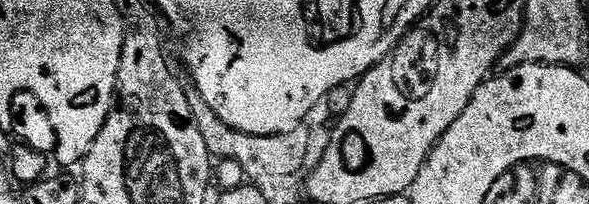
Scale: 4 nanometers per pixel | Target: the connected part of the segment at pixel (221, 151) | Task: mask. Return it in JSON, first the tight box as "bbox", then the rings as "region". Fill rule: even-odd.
{"bbox":[184,83,307,181],"region":[[[188,83],[184,85],[184,94],[190,104],[192,117],[199,127],[199,133],[203,141],[207,144],[207,149],[212,158],[215,159],[235,159],[242,165],[246,176],[253,181],[259,179],[285,179],[293,175],[298,176],[303,170],[299,163],[303,161],[305,147],[307,147],[307,133],[305,131],[294,131],[291,135],[283,137],[255,137],[244,130],[227,127],[223,119],[219,119],[211,107],[203,100],[203,95],[199,94],[198,88]]]}

